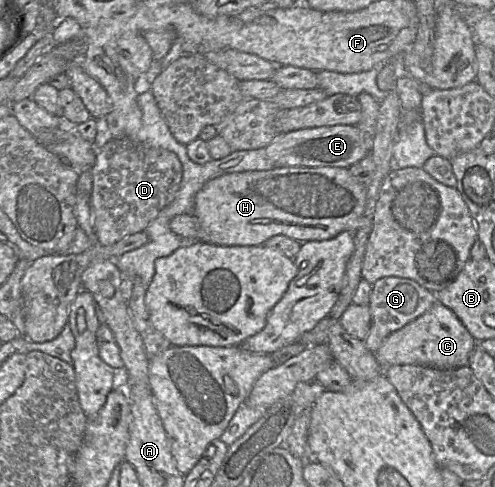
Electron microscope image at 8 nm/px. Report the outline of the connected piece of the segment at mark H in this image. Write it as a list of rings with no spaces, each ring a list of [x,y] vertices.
[[[275,167],[265,171],[247,171],[222,175],[208,181],[197,193],[193,215],[199,220],[200,242],[218,246],[258,246],[276,235],[300,243],[328,240],[341,232],[355,232],[362,225],[367,185],[341,167]]]

